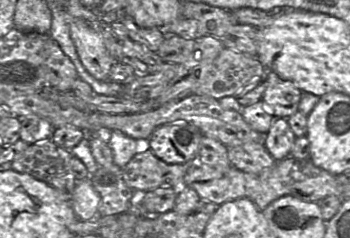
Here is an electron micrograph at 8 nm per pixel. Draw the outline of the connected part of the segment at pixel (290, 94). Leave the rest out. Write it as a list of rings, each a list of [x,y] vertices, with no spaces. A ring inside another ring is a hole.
[[[273,71],[266,73],[267,87],[262,101],[275,118],[288,119],[299,111],[302,91]]]

